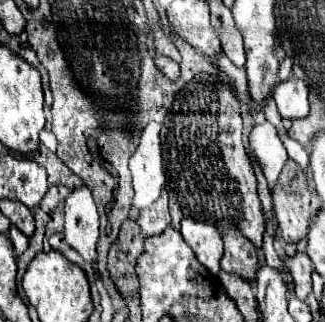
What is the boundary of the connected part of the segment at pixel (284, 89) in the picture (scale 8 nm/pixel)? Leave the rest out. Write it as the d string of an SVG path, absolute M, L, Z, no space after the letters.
M296 77L280 81L274 89L274 101L284 119L304 119L308 115L308 85Z

